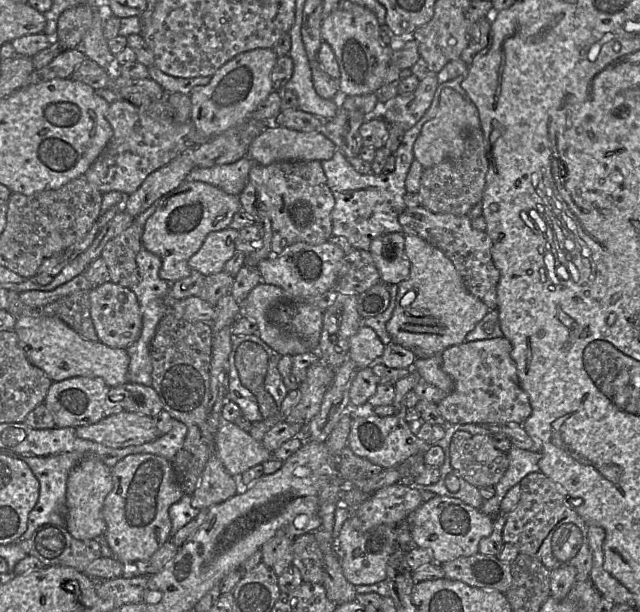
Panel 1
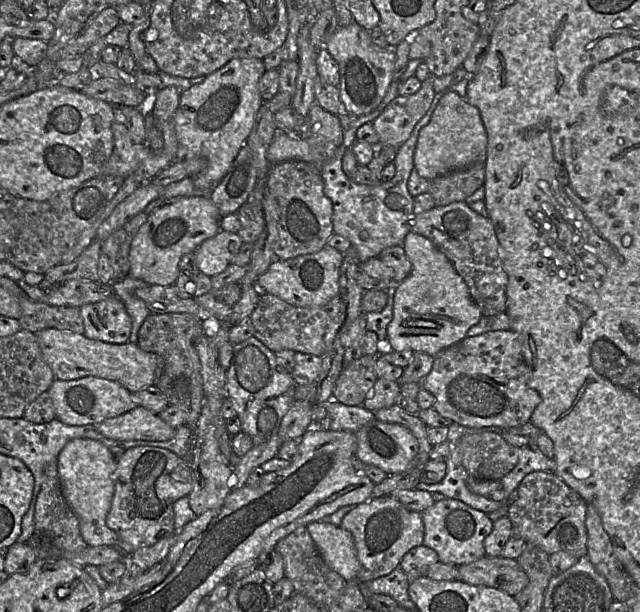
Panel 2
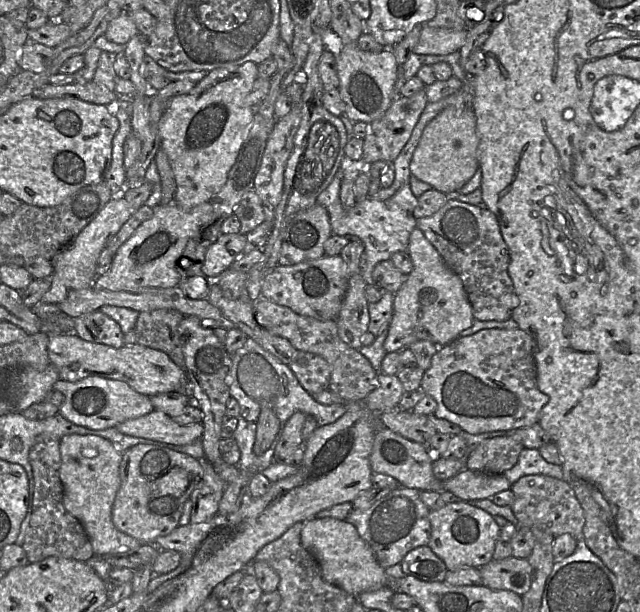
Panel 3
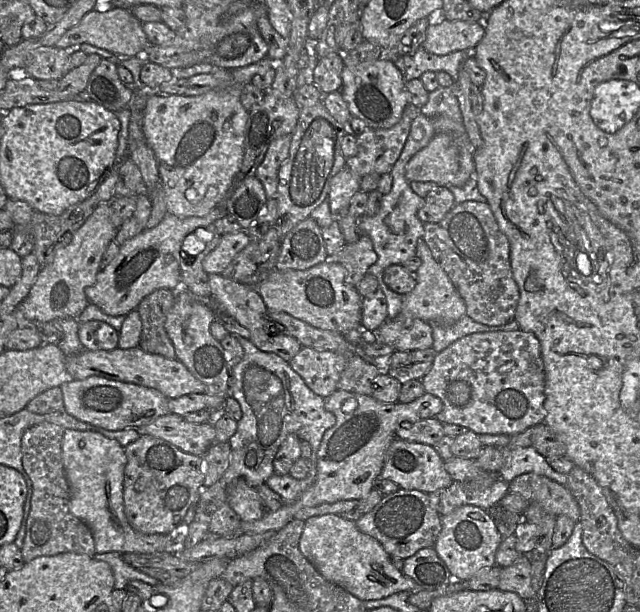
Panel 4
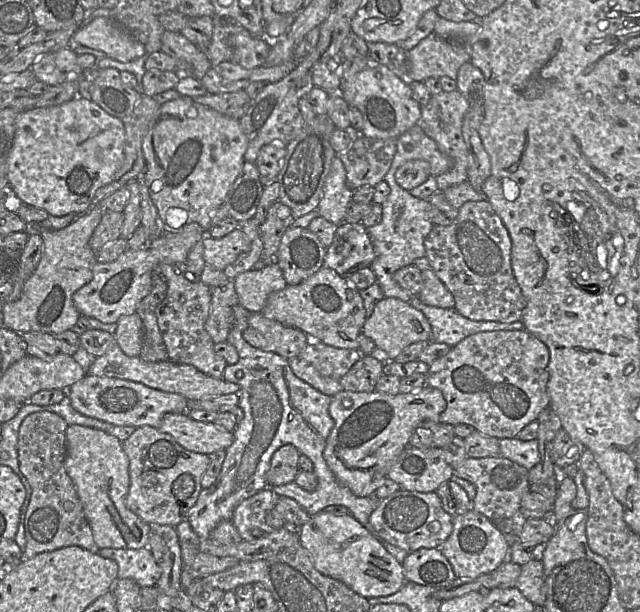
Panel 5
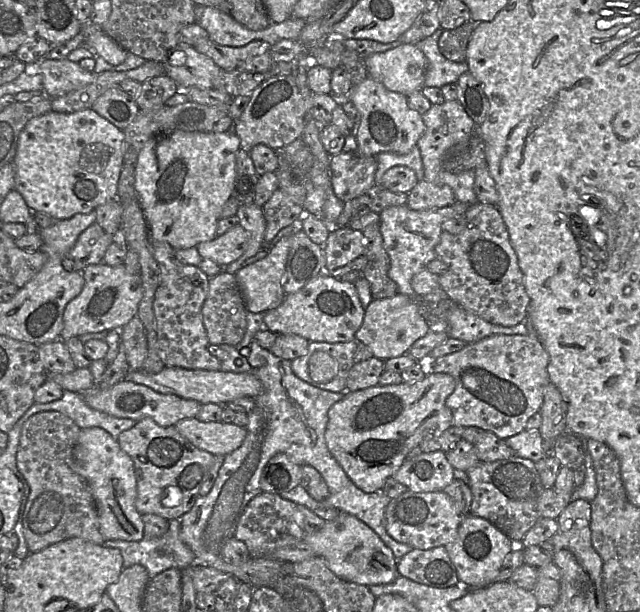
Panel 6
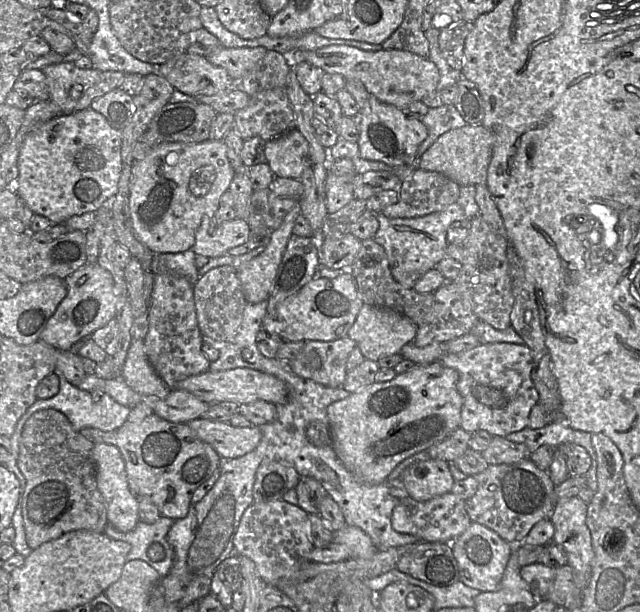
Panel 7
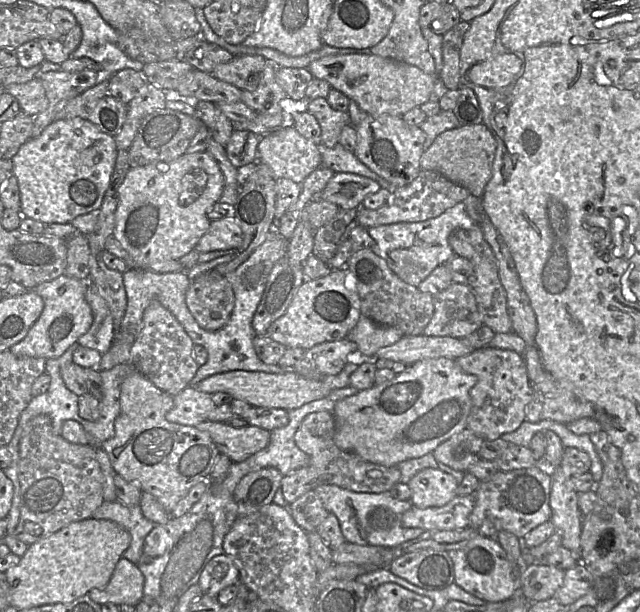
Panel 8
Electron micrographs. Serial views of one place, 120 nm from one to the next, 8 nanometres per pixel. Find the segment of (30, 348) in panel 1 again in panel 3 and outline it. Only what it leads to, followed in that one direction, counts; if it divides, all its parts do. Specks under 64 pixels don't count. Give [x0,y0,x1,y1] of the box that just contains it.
[48,334,188,397]

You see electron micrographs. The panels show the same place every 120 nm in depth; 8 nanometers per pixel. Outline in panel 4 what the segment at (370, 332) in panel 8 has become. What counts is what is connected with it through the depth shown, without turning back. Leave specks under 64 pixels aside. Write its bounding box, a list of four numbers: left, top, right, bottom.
[372,313,433,351]

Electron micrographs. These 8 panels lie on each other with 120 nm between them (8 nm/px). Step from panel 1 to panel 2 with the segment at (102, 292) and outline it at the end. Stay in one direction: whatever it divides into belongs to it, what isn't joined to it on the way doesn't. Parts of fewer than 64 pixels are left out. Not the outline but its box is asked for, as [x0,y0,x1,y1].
[80,294,132,344]

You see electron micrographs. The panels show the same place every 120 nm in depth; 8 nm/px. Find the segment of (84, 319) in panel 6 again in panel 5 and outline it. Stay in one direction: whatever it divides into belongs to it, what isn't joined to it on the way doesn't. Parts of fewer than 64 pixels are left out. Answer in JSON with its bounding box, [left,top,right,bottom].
[73,222,212,323]

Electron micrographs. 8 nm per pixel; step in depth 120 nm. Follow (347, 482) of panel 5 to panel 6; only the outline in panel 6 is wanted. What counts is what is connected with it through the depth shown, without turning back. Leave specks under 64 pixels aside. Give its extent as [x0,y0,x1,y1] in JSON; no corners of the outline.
[325,372,454,494]

